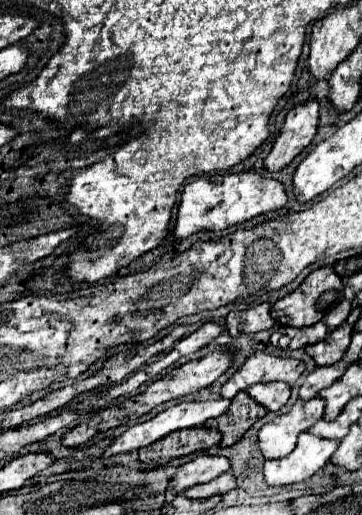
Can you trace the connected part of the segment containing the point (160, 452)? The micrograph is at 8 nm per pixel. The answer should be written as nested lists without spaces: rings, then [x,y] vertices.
[[[183,428],[183,432],[171,432],[163,440],[149,444],[147,448],[139,448],[139,460],[147,466],[161,466],[173,458],[193,454],[199,450],[207,450],[219,444],[221,432],[213,428]]]

